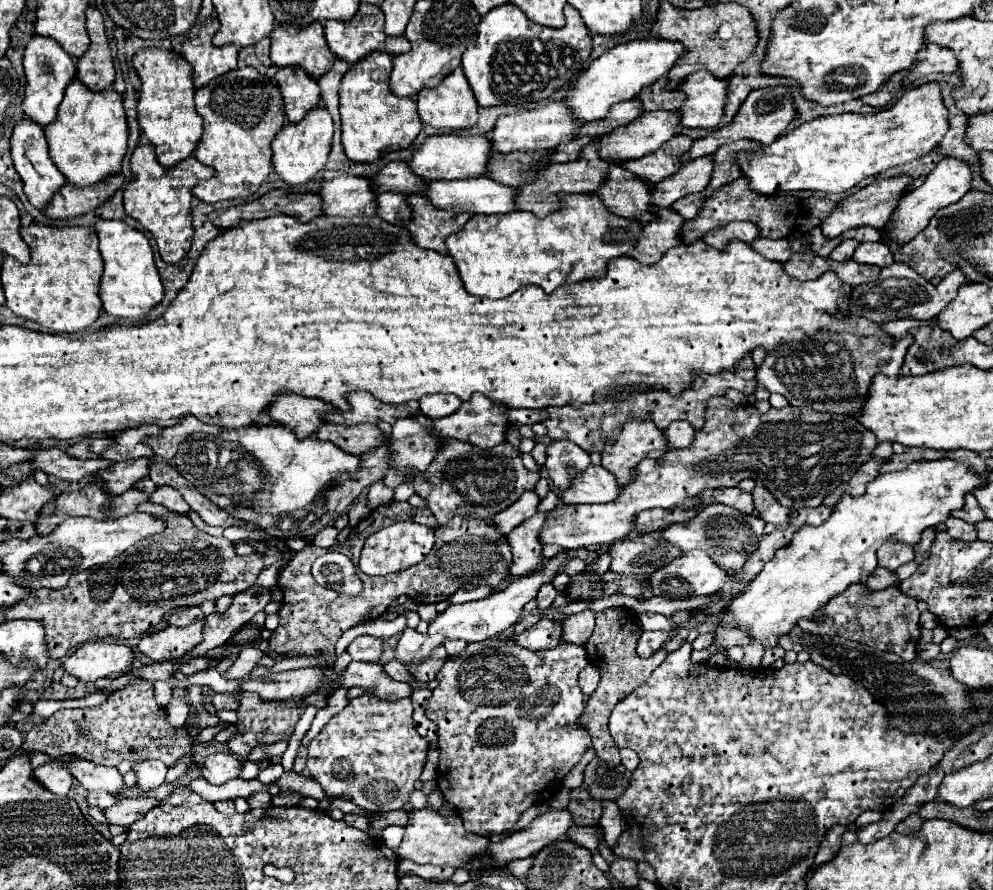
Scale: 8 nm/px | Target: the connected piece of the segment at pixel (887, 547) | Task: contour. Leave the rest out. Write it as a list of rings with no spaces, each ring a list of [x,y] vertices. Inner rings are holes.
[[[888,542],[878,550],[878,566],[886,570],[898,570],[902,564],[908,564],[914,560],[914,548],[906,544],[894,544]]]

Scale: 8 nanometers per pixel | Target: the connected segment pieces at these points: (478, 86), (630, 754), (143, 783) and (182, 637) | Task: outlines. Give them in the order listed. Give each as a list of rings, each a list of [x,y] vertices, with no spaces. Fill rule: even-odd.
[[[514,4],[490,10],[478,24],[478,40],[462,56],[464,74],[478,106],[528,106],[548,100],[556,90],[570,84],[586,68],[592,54],[592,36],[580,14],[570,4],[564,8],[566,26],[548,28],[530,22]]]
[[[620,750],[620,758],[626,770],[630,772],[633,772],[640,762],[638,755],[633,750]]]
[[[146,760],[134,766],[134,772],[138,774],[138,786],[144,790],[156,788],[166,780],[166,764],[158,762],[158,760]]]
[[[198,620],[198,624],[190,624],[184,628],[168,626],[160,632],[146,634],[138,644],[138,652],[152,658],[154,662],[178,660],[190,654],[192,648],[196,648],[198,640],[202,640],[202,628],[204,628],[204,620]]]

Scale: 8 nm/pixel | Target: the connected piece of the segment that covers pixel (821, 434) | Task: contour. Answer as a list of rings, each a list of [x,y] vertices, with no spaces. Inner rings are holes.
[[[712,396],[706,404],[706,422],[696,432],[694,442],[688,448],[680,450],[668,450],[666,456],[658,460],[642,460],[636,468],[634,482],[624,486],[622,494],[612,500],[610,504],[558,504],[550,514],[546,524],[540,530],[540,540],[546,544],[558,544],[566,550],[570,548],[584,548],[584,546],[604,546],[614,544],[616,540],[626,540],[640,536],[634,518],[642,510],[650,508],[694,508],[700,504],[700,492],[704,490],[718,490],[728,486],[738,486],[740,480],[752,478],[756,482],[762,482],[774,498],[786,506],[786,508],[814,508],[820,506],[822,500],[834,492],[838,486],[848,482],[858,468],[872,460],[872,452],[878,444],[878,438],[874,438],[874,432],[864,428],[854,416],[846,414],[826,414],[816,412],[812,408],[794,408],[786,406],[782,410],[770,408],[766,414],[760,414],[750,404],[732,404],[724,396]]]

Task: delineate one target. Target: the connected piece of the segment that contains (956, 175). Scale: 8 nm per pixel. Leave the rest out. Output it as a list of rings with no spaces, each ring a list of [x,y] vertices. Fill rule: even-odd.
[[[944,158],[924,180],[924,184],[920,188],[916,188],[914,192],[906,194],[906,200],[902,200],[890,220],[890,224],[886,226],[890,236],[894,236],[894,240],[898,240],[900,244],[914,238],[918,232],[922,232],[928,226],[928,220],[946,204],[954,204],[958,202],[972,186],[972,166],[966,164],[966,160],[958,160],[958,158]]]

